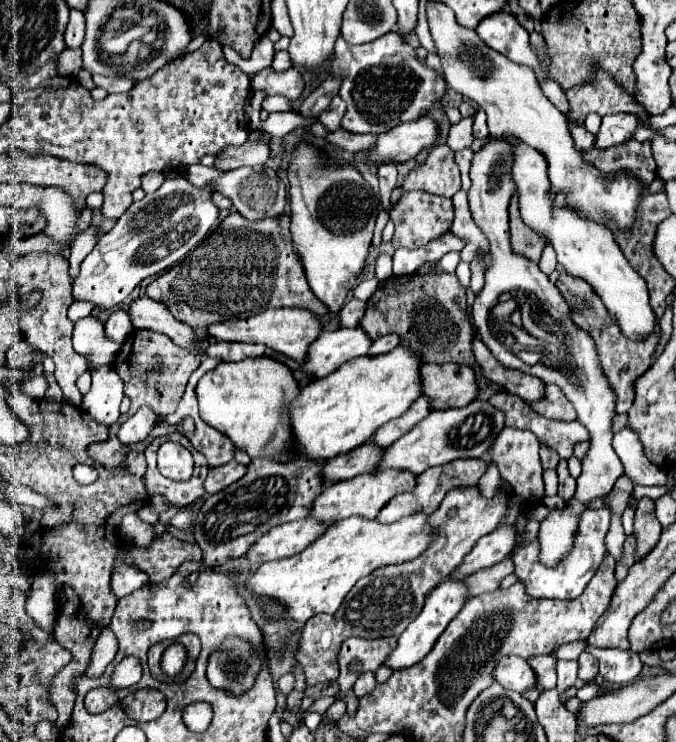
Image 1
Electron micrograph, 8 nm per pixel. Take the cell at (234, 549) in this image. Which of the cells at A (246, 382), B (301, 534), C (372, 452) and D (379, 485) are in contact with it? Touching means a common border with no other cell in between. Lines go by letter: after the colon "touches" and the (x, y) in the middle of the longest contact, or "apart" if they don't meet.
A: touches (262, 457)
B: touches (275, 526)
C: touches (321, 473)
D: touches (316, 498)

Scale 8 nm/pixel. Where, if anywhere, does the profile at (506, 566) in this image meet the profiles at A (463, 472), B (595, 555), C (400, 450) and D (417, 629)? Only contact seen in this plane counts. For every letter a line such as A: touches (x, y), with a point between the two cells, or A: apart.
A: apart
B: touches (512, 563)
C: apart
D: touches (466, 588)

